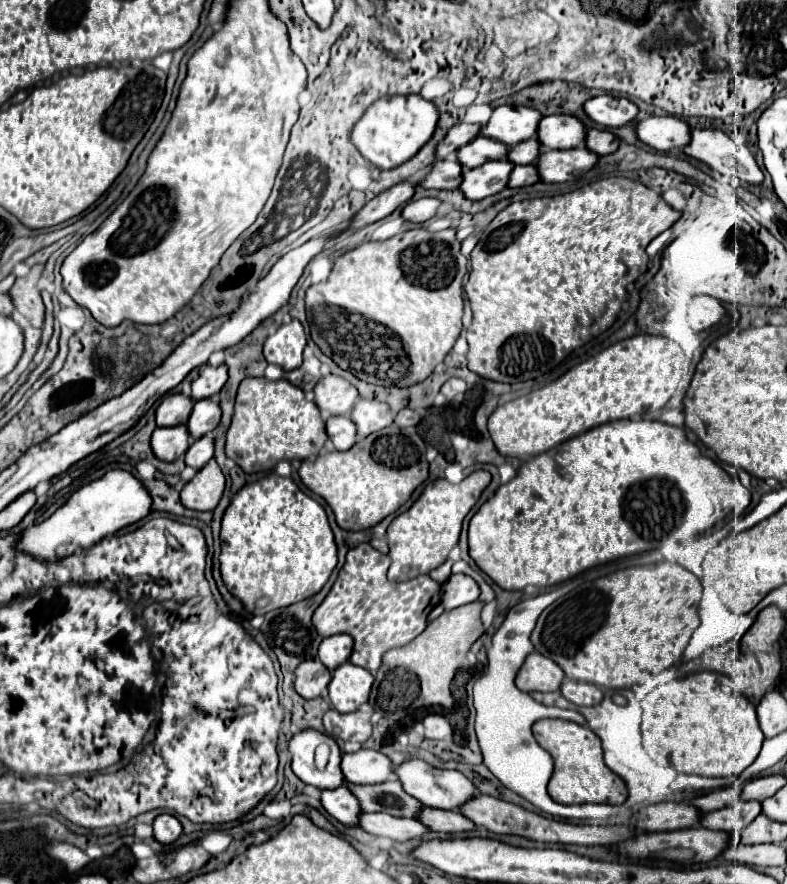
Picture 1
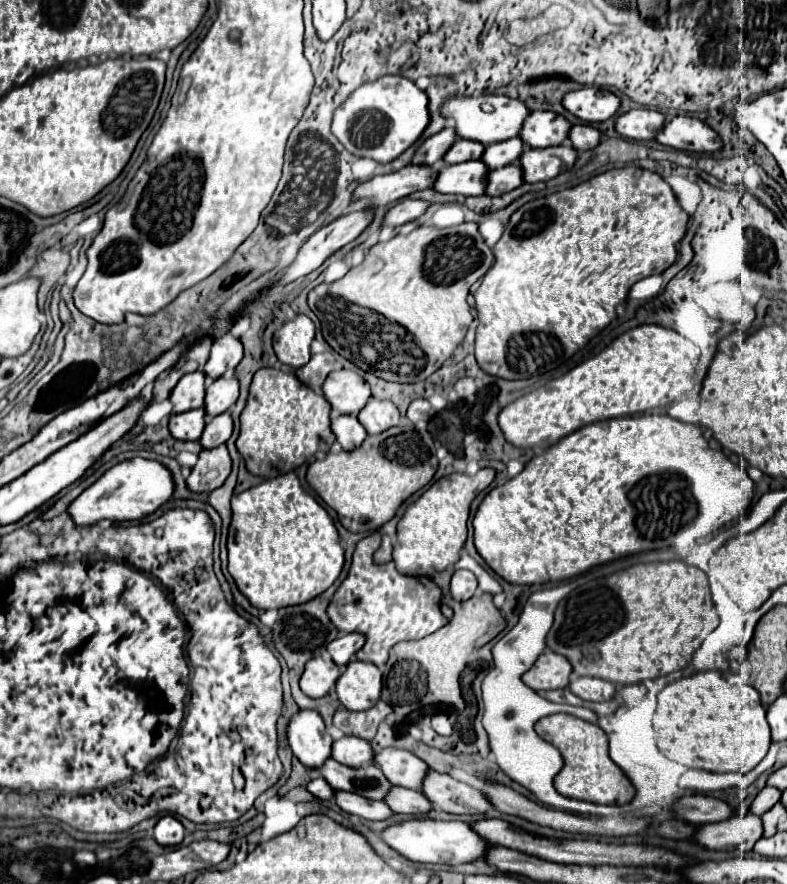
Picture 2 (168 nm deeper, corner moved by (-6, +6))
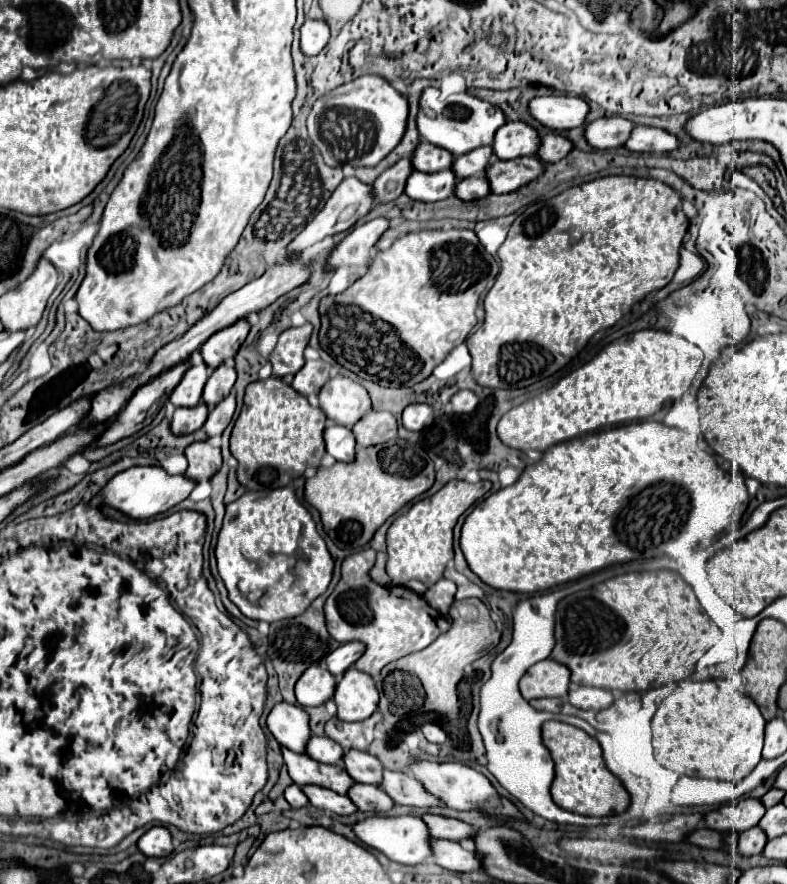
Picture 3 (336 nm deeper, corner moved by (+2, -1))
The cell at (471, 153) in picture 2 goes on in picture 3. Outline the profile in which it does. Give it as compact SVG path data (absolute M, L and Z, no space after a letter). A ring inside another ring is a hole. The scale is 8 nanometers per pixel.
M421 141L411 155L411 165L415 171L421 171L421 173L437 173L441 169L449 169L451 159L453 155L449 151L437 149L435 145Z

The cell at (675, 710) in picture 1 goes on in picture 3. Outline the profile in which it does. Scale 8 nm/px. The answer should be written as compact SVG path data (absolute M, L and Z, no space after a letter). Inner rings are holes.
M679 681L677 689L663 699L659 705L653 721L653 749L655 759L681 775L695 775L705 779L725 779L731 783L739 783L745 779L755 765L761 761L761 749L763 749L763 731L765 731L765 719L761 711L757 709L755 701L747 697L741 691L729 693L729 681Z

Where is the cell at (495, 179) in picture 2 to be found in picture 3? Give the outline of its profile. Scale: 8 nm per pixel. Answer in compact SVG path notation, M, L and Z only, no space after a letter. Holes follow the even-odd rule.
M483 175L479 177L467 177L467 179L459 179L457 181L457 193L455 197L463 199L463 201L471 201L471 199L479 199L489 195L489 185L487 179Z

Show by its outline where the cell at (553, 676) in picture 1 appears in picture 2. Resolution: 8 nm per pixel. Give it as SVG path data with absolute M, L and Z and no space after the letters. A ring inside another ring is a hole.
M547 650L537 658L531 670L523 674L523 682L531 690L555 690L565 688L569 684L569 676L571 664L563 656Z

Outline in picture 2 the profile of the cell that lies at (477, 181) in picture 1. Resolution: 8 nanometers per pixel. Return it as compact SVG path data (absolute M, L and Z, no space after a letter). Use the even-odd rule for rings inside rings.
M481 160L461 162L457 166L441 166L433 188L443 194L481 196L485 194L487 176L489 176L489 168Z

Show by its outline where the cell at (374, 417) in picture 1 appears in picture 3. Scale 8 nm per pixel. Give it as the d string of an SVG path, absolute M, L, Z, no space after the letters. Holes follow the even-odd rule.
M371 411L353 427L359 447L371 447L397 437L397 421L389 411Z

